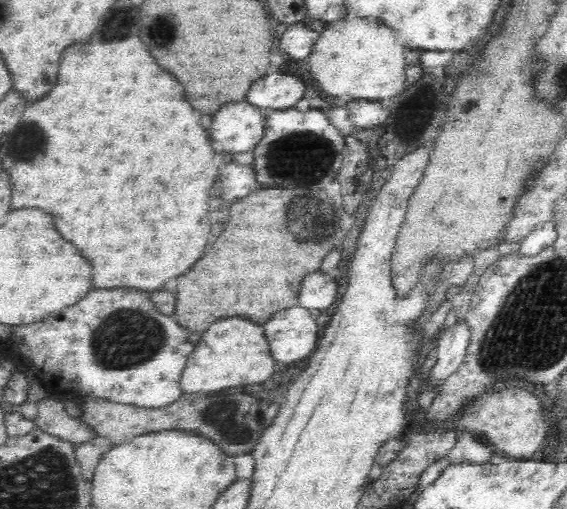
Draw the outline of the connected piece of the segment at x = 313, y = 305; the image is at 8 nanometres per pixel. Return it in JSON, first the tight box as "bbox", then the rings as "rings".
{"bbox":[298,273,337,315],"rings":[[[312,273],[302,281],[298,306],[316,315],[327,310],[336,301],[337,283],[333,273]]]}

